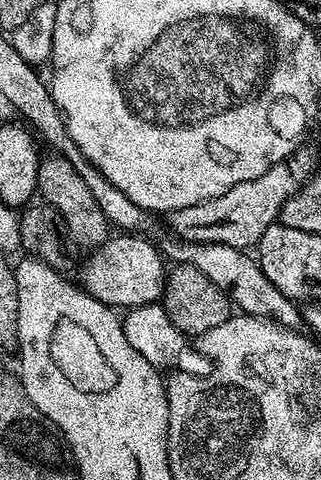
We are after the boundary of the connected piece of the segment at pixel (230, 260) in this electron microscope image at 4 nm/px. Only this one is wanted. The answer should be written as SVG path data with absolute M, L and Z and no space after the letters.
M166 235L159 241L161 256L166 262L173 265L194 265L215 283L215 287L225 289L236 308L242 314L250 317L264 317L268 320L277 322L278 325L285 325L288 329L300 330L303 325L303 313L299 308L298 302L292 301L261 269L261 262L252 252L244 249L236 249L230 245L219 243L199 243L185 241L182 237Z

